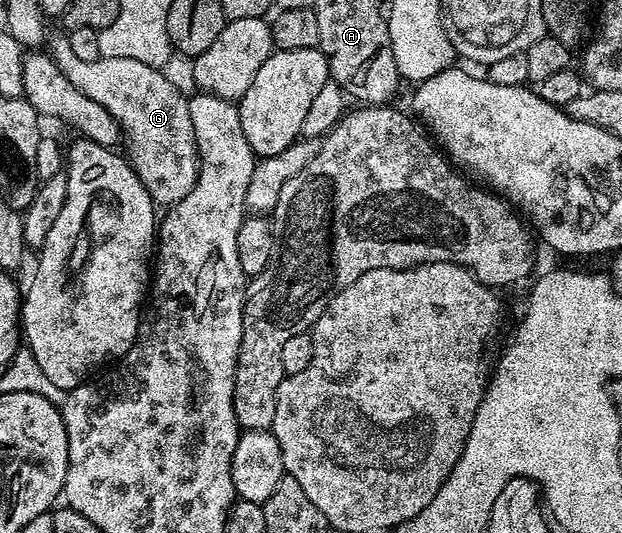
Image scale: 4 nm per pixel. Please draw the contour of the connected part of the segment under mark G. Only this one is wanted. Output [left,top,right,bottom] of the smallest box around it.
[50,35,200,207]

